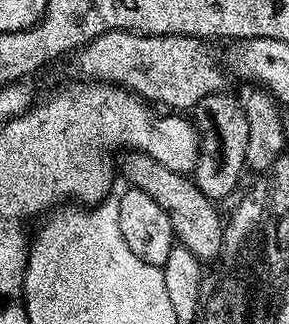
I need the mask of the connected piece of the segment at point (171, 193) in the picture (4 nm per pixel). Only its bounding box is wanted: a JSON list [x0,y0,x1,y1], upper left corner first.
[121,150,224,263]

